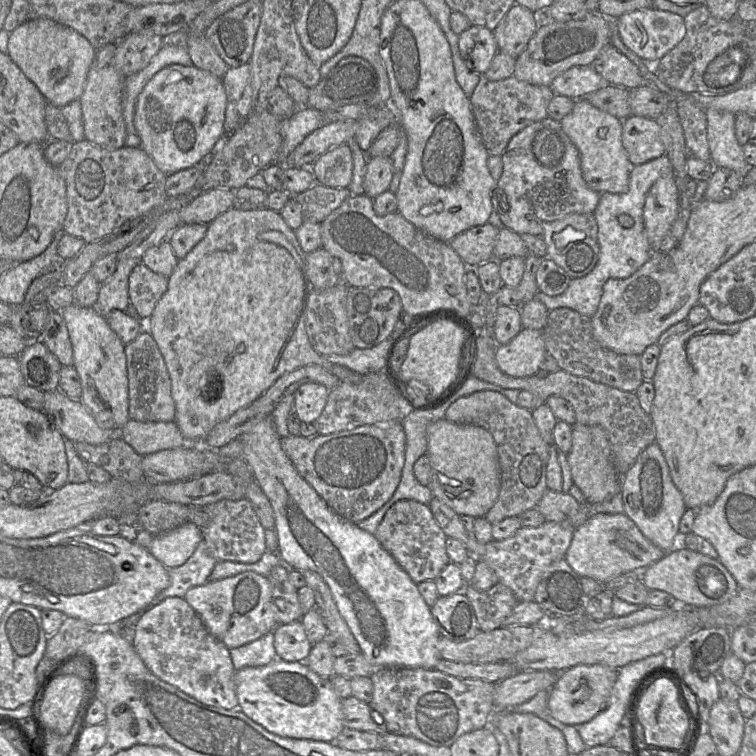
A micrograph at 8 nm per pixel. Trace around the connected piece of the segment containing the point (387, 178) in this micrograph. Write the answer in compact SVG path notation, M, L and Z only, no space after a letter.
M390 157L368 158L363 182L364 195L375 199L378 195L387 191L394 173L395 170Z

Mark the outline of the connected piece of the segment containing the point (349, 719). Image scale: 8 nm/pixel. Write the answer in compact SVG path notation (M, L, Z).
M355 697L341 699L342 718L345 728L373 732L378 735L387 733L381 716L369 704Z

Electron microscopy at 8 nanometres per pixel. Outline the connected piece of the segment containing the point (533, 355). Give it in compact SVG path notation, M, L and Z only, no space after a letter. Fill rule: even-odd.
M523 328L511 341L497 345L495 359L505 374L524 378L535 375L546 355L543 331Z

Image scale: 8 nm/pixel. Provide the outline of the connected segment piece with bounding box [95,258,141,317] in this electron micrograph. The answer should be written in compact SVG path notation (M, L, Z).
M135 258L117 260L115 272L100 284L95 307L104 317L114 309L127 311L130 304L128 279L139 262L141 260Z

